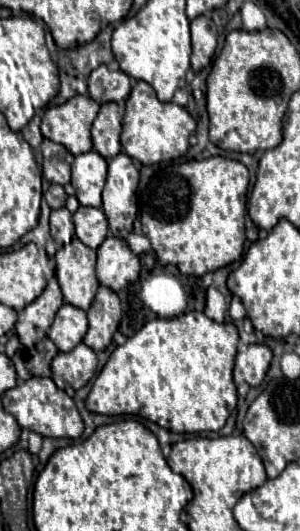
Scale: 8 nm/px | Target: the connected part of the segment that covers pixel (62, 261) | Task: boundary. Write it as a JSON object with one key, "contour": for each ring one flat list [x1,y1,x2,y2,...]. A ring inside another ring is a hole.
{"contour":[[78,239,58,249,56,279,60,283,64,301,86,311,100,287,96,279,96,251,90,251]]}

